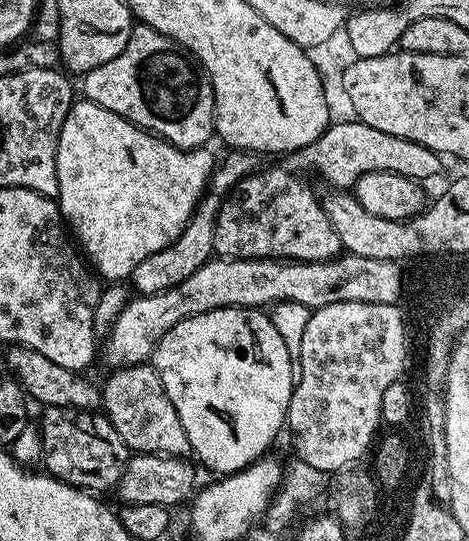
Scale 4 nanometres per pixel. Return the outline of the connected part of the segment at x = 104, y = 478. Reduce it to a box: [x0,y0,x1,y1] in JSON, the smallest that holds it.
[39,412,131,494]

